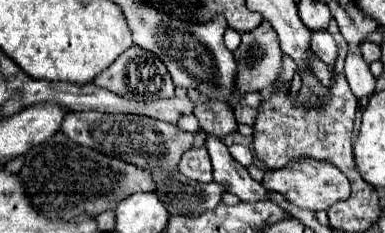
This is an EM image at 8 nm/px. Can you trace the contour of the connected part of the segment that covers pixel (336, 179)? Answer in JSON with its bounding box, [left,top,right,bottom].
[263,160,351,212]

